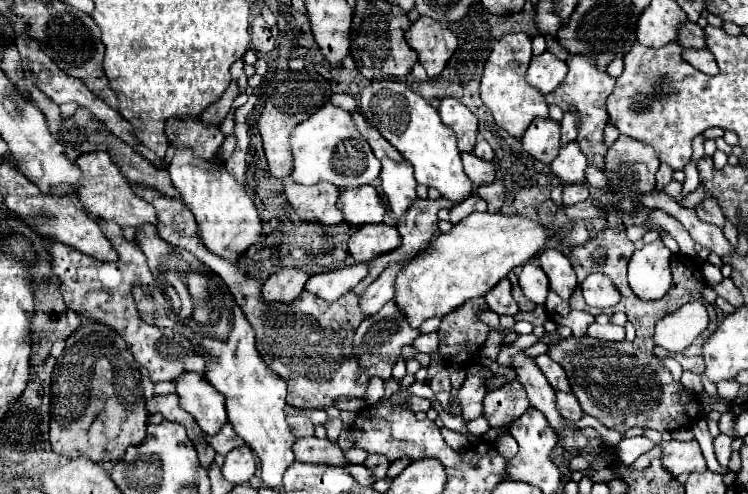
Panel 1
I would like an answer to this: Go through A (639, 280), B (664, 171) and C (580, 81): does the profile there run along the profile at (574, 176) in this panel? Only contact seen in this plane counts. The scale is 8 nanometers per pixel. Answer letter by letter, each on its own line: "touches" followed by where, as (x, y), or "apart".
A: apart
B: apart
C: touches (582, 152)

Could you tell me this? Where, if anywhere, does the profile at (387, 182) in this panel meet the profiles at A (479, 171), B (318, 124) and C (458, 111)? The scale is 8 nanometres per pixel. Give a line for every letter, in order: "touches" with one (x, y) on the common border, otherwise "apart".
A: apart
B: touches (381, 168)
C: apart

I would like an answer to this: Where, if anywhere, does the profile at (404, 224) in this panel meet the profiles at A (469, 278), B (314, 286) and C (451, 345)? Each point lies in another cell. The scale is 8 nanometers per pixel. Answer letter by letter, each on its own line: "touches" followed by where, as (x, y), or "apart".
A: touches (422, 248)
B: touches (363, 279)
C: apart

